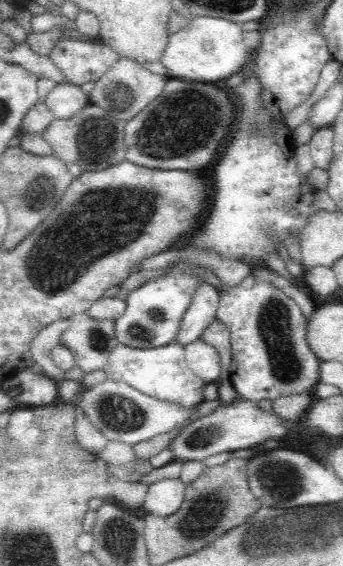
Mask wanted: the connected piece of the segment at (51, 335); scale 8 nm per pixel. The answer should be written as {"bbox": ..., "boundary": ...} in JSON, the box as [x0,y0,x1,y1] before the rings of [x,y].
{"bbox":[28,318,70,383],"boundary":[[[64,318],[43,327],[38,332],[38,335],[34,337],[28,349],[33,357],[33,361],[38,363],[43,369],[43,374],[58,383],[63,380],[65,371],[54,364],[51,349],[58,345],[60,333],[62,333],[68,325],[70,325],[70,318]]]}

